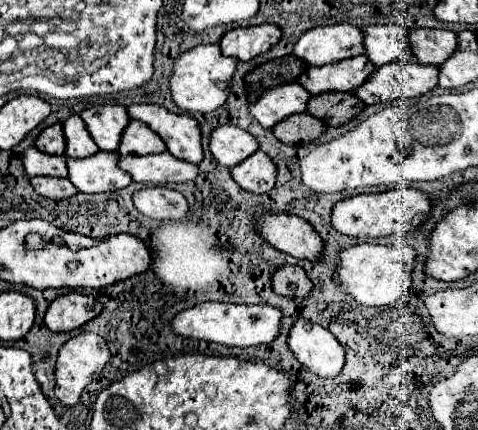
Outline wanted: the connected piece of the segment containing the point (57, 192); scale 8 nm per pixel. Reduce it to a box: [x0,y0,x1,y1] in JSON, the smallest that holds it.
[31,177,77,199]

